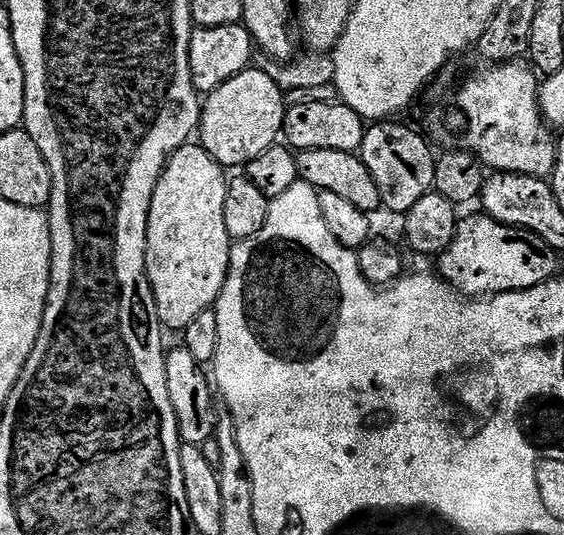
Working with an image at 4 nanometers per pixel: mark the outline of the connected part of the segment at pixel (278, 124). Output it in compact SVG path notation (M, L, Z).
M248 67L242 73L230 77L226 83L217 86L212 93L206 94L202 102L203 116L197 130L201 138L201 144L209 155L213 155L215 160L224 167L230 165L246 166L256 159L264 156L272 148L275 136L282 134L285 129L287 119L288 102L283 102L283 93L279 90L279 85L267 73L262 73L256 67Z

